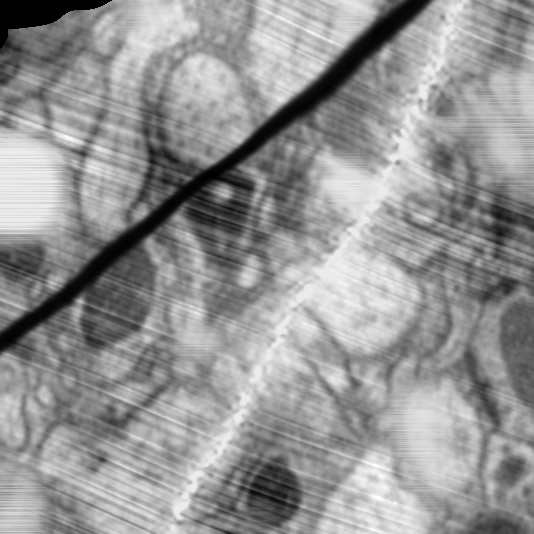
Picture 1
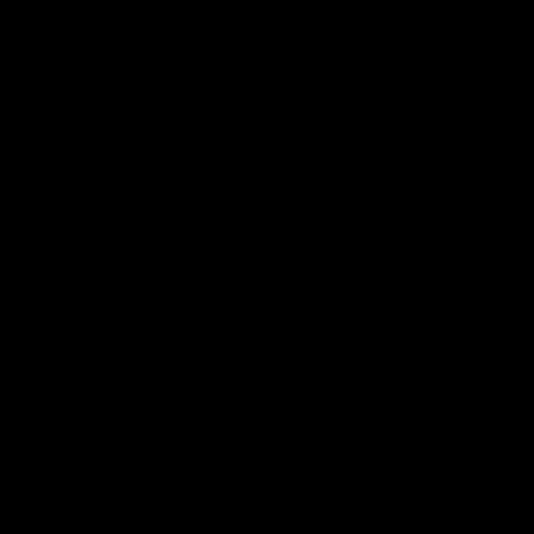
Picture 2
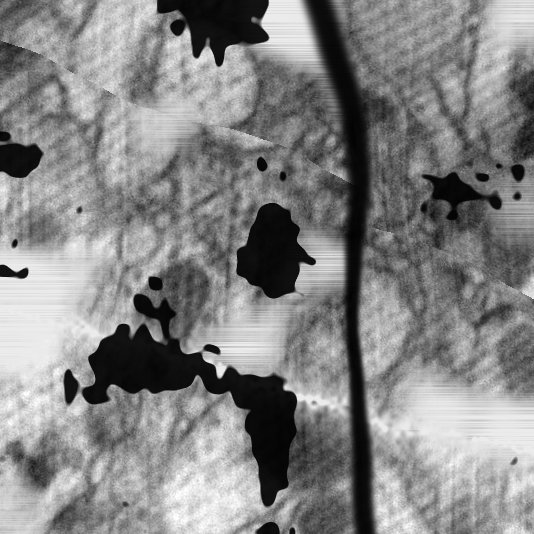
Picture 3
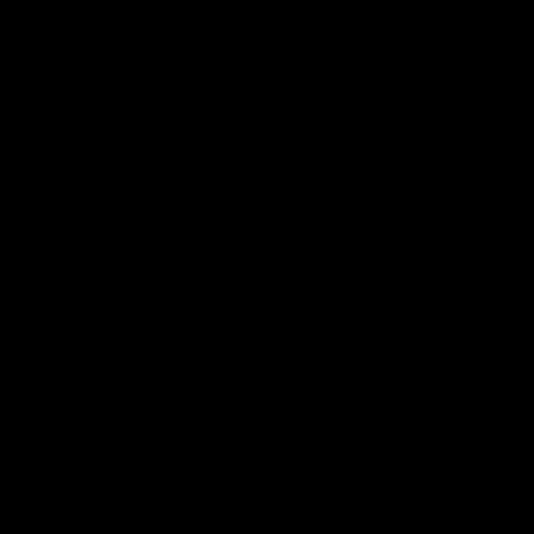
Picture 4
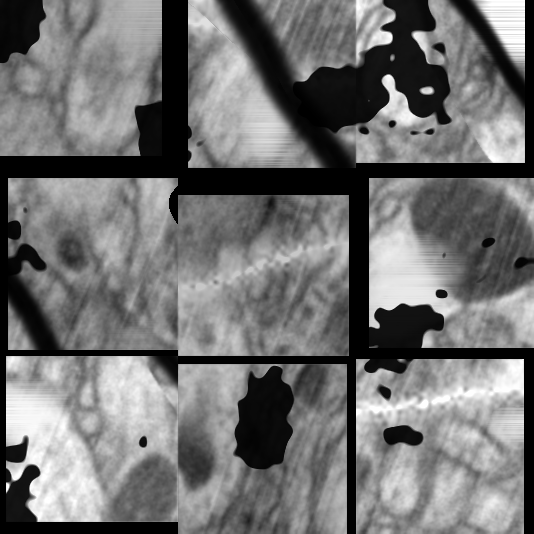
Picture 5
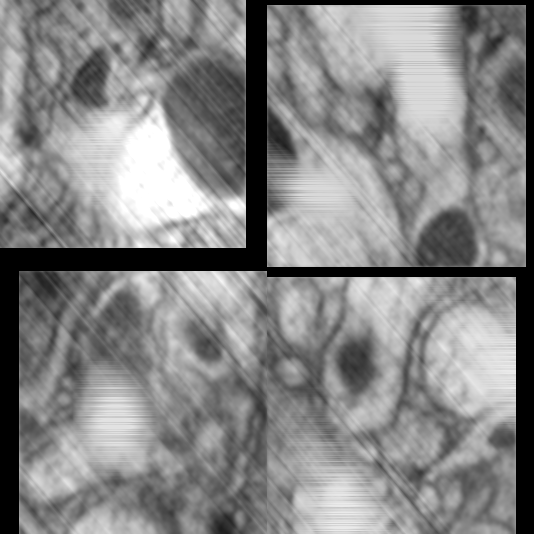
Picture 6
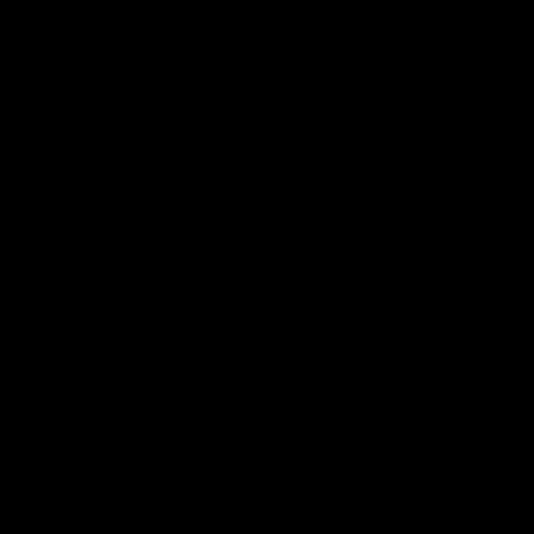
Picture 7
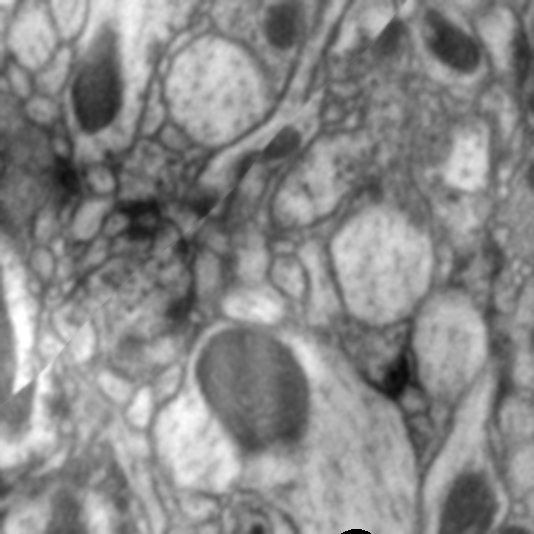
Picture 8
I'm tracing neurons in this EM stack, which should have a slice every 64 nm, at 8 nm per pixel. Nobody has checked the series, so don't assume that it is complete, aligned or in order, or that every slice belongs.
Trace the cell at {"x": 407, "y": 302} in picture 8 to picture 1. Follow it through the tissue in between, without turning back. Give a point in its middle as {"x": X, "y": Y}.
{"x": 366, "y": 300}

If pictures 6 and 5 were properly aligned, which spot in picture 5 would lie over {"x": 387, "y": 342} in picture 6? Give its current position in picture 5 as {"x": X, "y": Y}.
{"x": 137, "y": 43}

